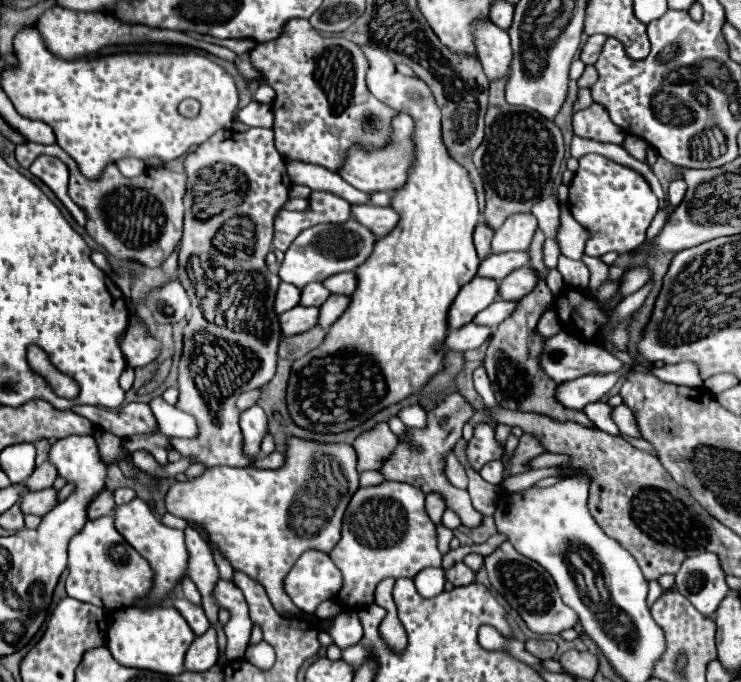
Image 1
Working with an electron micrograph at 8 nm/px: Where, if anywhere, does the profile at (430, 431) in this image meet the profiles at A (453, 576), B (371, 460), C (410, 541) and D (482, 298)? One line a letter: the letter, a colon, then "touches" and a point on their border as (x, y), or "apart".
A: apart
B: touches (391, 456)
C: touches (409, 483)
D: apart

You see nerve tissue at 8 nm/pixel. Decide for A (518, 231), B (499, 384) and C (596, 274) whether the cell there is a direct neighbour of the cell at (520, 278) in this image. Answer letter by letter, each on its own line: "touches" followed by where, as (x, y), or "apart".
A: apart
B: touches (537, 282)
C: apart

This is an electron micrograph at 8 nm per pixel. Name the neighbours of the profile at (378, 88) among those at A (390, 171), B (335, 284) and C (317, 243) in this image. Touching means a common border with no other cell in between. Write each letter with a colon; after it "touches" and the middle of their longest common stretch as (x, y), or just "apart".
A: touches (414, 148)
B: touches (357, 282)
C: touches (368, 257)

